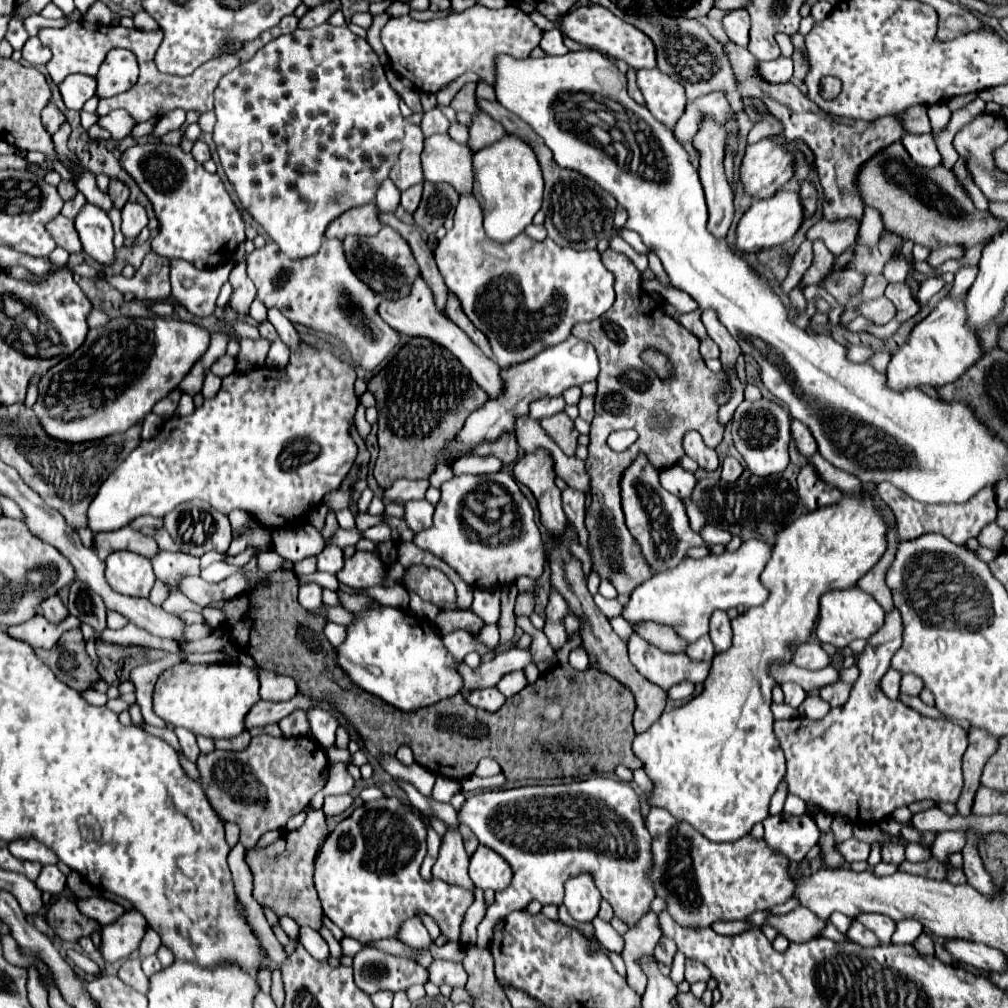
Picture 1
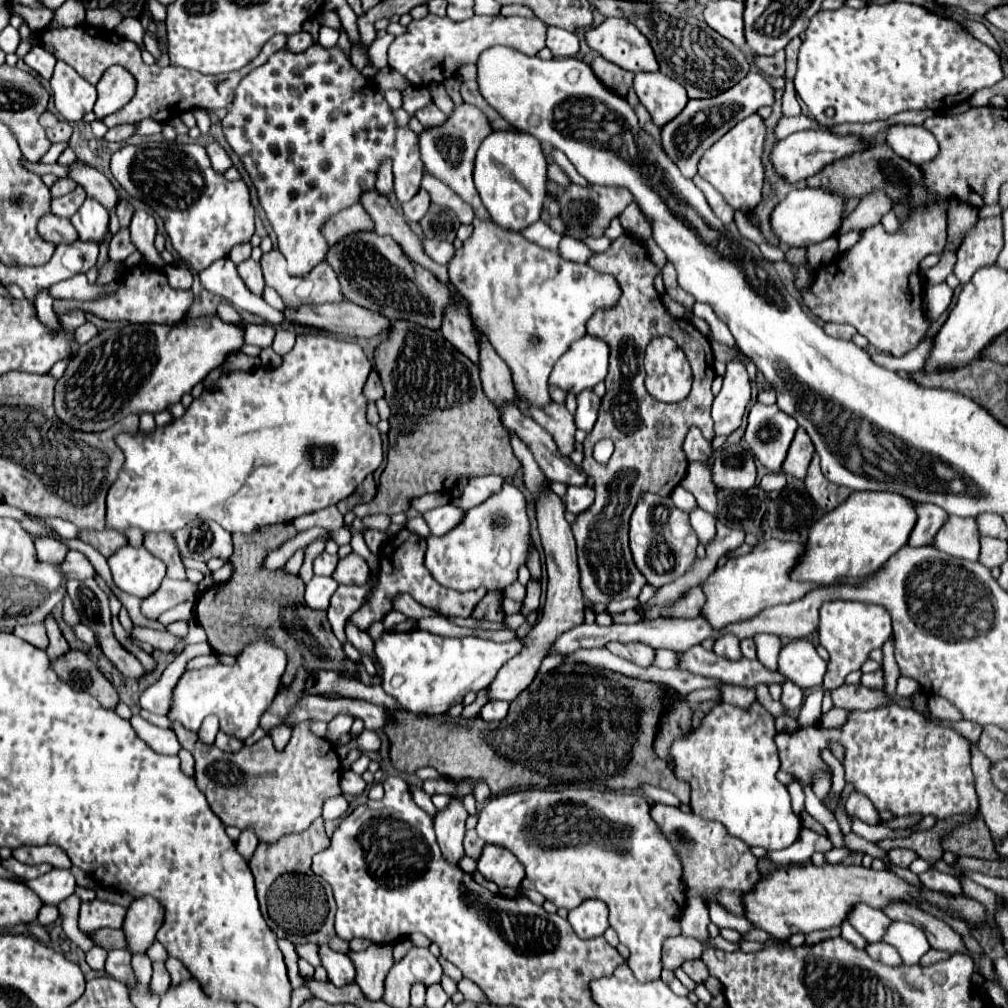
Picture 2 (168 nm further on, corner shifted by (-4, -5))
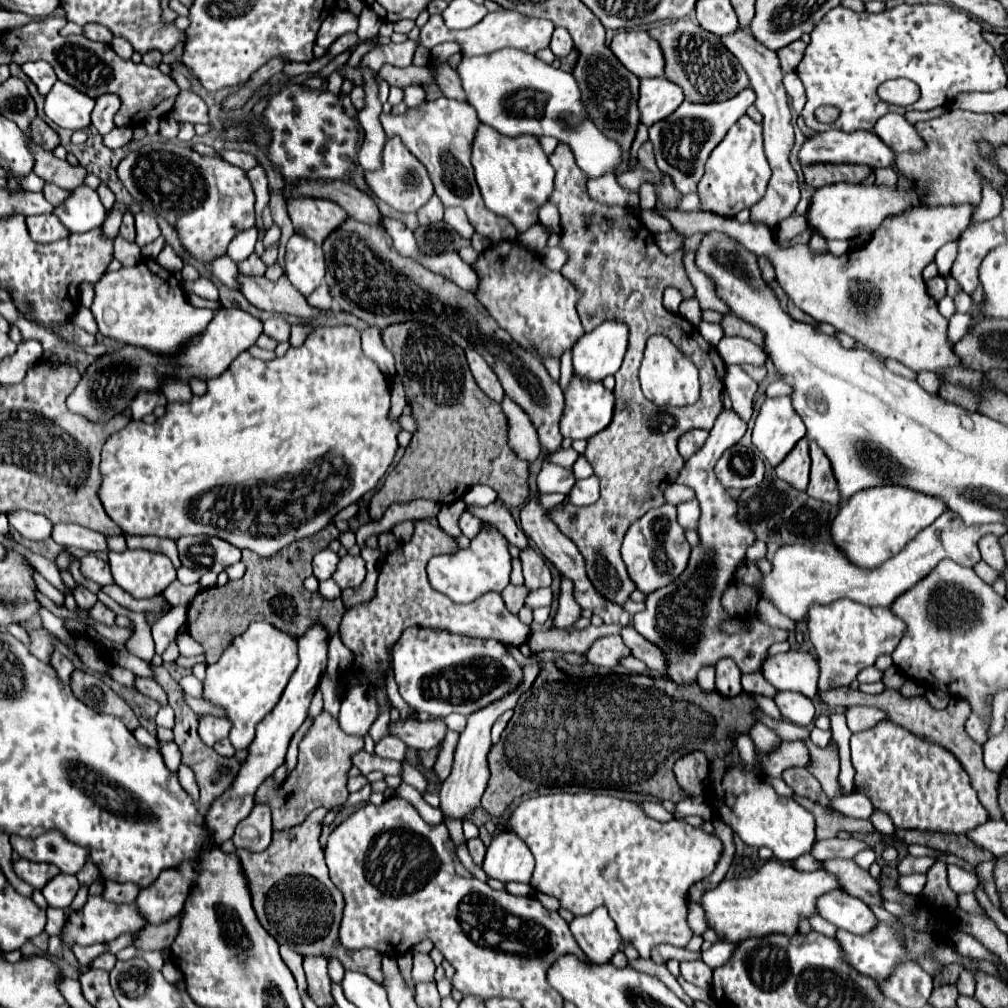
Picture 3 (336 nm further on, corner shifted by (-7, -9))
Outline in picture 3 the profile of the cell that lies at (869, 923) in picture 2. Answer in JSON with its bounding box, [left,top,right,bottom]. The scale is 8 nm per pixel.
[816,889,878,935]

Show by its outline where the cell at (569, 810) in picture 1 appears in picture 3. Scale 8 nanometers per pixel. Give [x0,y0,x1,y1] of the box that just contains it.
[494,787,724,959]

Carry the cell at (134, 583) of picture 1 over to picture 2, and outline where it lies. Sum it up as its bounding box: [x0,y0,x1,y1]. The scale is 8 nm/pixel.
[109,547,165,599]

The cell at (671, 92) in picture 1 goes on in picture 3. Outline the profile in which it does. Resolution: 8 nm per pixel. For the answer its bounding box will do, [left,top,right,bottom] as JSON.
[638,77,684,127]

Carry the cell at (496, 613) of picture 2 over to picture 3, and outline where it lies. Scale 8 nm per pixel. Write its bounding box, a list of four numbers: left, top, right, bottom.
[502,585,530,613]

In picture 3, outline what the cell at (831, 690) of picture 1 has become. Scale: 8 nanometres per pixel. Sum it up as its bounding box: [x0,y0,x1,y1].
[820,687,1002,819]

